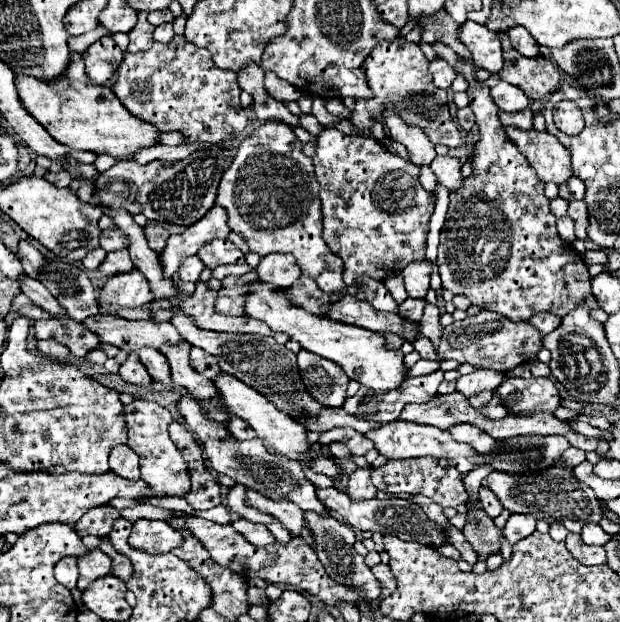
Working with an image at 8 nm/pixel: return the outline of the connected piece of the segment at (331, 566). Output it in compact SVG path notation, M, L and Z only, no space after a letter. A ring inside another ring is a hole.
M306 513L306 521L312 529L312 535L316 539L316 555L318 559L322 561L326 573L340 585L346 585L346 587L354 587L354 589L360 589L364 593L364 597L372 603L376 603L380 597L382 597L382 587L380 583L376 581L374 573L370 571L370 567L364 563L364 557L360 557L356 551L354 551L354 541L356 541L356 535L354 531L340 523L336 517L320 517L316 513Z

